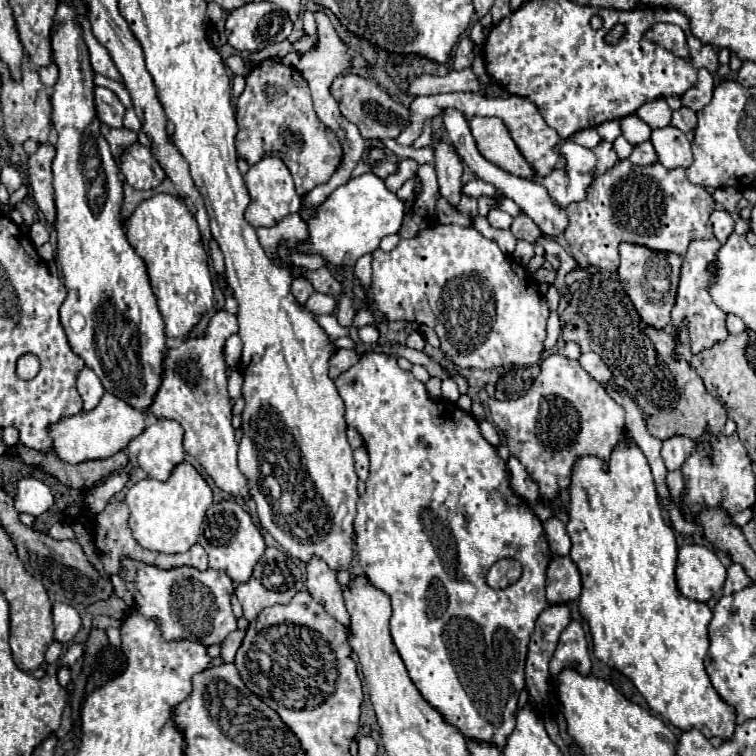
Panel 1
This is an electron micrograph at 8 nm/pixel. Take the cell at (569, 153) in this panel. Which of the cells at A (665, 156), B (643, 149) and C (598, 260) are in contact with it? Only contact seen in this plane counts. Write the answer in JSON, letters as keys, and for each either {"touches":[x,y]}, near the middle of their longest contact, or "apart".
{"A":"apart","B":"apart","C":{"touches":[588,193]}}

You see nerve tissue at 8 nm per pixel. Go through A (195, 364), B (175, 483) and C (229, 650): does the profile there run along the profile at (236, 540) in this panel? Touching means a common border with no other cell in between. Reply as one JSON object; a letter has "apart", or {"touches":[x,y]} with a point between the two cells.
{"A":{"touches":[240,501]},"B":{"touches":[202,521]},"C":"apart"}

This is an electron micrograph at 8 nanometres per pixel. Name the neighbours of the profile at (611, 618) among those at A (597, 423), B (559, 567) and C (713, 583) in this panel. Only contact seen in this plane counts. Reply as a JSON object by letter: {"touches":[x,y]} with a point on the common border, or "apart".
{"A":{"touches":[595,457]},"B":{"touches":[579,575]},"C":{"touches":[677,584]}}

